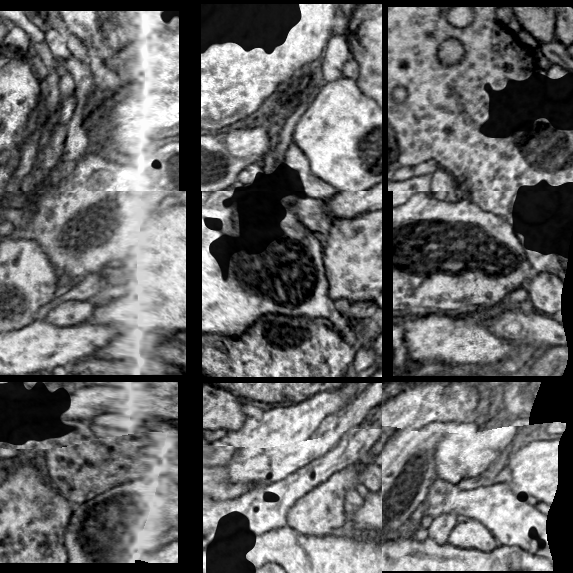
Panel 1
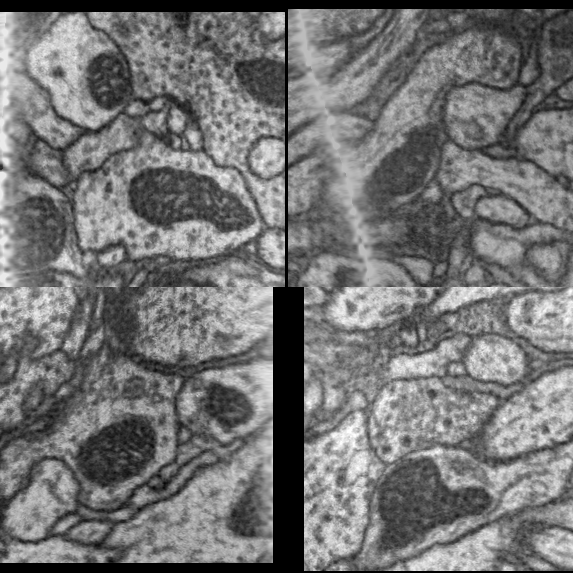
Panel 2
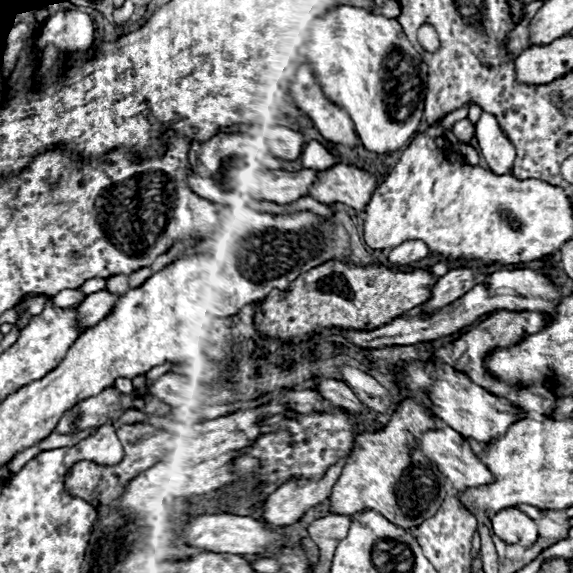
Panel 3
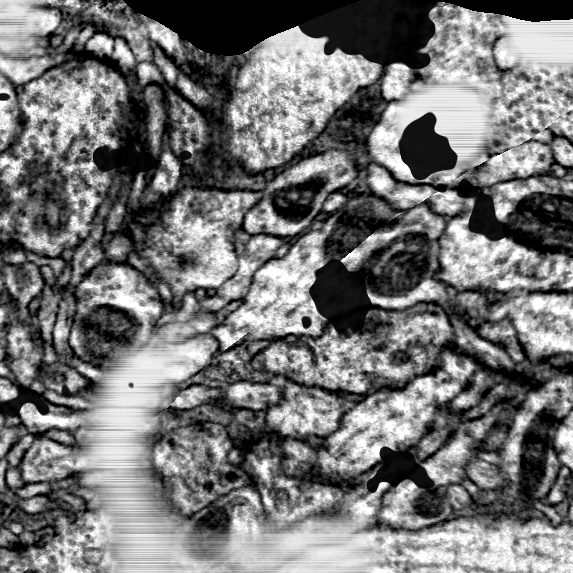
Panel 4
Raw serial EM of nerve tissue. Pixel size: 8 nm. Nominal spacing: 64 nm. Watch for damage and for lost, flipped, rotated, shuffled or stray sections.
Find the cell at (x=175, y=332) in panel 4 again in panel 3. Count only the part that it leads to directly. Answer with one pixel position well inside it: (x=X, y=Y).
(x=97, y=305)

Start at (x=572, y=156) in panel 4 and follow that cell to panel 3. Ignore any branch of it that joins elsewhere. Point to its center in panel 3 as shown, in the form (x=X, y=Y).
(x=464, y=130)

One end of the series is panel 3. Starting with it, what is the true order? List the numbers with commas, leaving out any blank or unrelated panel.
3, 2, 1, 4

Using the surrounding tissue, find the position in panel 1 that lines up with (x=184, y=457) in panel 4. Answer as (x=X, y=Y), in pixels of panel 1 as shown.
(x=83, y=449)

